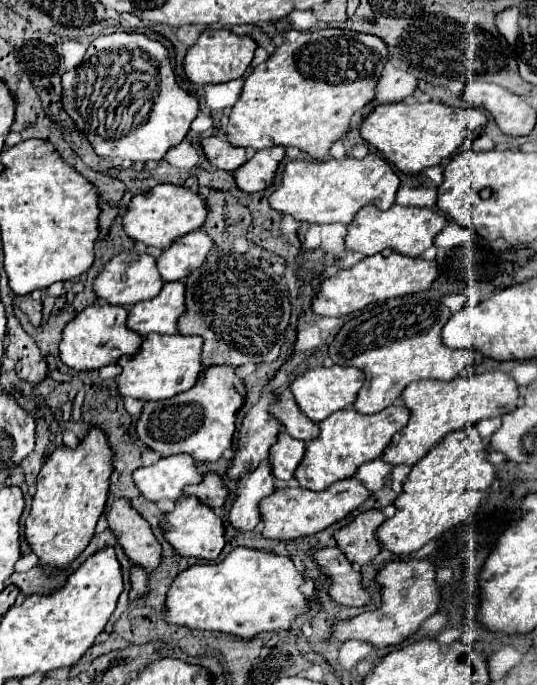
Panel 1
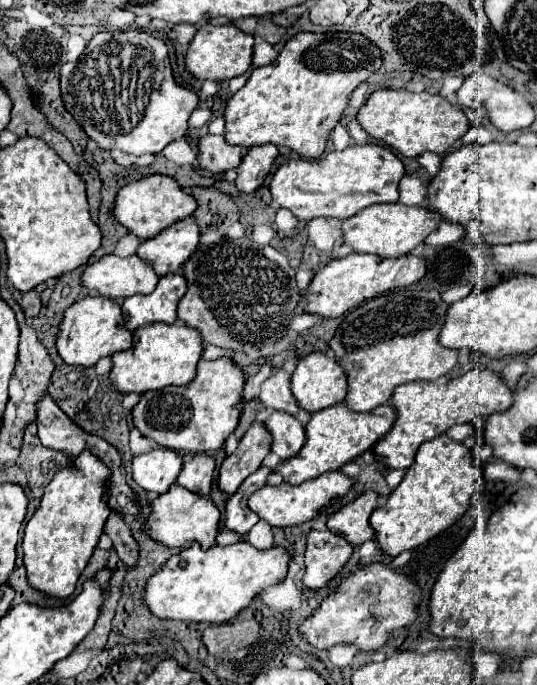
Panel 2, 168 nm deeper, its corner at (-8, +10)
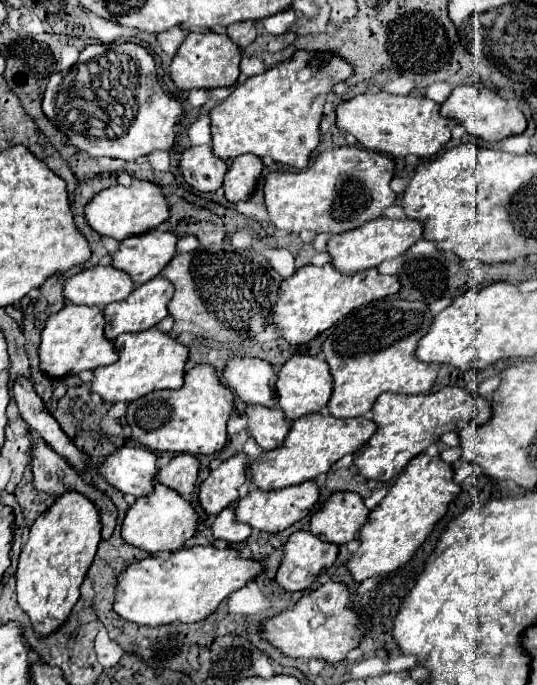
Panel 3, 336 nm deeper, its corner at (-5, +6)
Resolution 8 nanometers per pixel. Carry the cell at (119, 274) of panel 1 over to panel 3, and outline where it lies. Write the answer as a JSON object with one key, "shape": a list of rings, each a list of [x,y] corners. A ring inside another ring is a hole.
{"shape":[[[95,266],[71,276],[63,284],[63,296],[69,304],[107,306],[111,302],[125,300],[135,288],[133,280],[111,266]]]}

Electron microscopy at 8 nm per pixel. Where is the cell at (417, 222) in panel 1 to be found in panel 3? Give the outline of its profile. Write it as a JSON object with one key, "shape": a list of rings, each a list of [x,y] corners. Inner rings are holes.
{"shape":[[[377,218],[377,220],[371,220],[369,224],[365,224],[365,226],[357,228],[357,230],[331,236],[327,240],[327,252],[331,254],[331,264],[333,264],[333,268],[337,268],[337,272],[353,276],[357,272],[377,268],[383,260],[401,256],[421,236],[423,236],[423,226],[417,220],[409,220],[409,218],[403,218],[403,220]]]}

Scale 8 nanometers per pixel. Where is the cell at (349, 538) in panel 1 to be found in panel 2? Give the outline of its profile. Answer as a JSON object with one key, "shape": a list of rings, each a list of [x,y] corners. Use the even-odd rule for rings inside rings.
{"shape":[[[364,492],[354,502],[346,504],[328,518],[328,528],[344,536],[352,546],[360,546],[366,540],[374,538],[370,526],[370,514],[380,506],[380,496],[376,492]]]}

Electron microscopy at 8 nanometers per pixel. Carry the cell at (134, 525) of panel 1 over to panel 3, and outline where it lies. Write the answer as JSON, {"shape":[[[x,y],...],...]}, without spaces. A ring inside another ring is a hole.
{"shape":[[[17,376],[17,380],[13,380],[13,398],[19,406],[23,420],[29,424],[29,428],[33,428],[37,434],[41,434],[41,438],[55,452],[63,454],[69,464],[73,464],[79,472],[83,472],[83,464],[87,462],[87,456],[83,452],[79,452],[79,448],[75,448],[75,444],[71,440],[67,440],[65,432],[57,426],[57,420],[45,408],[43,400],[35,394],[29,378]]]}

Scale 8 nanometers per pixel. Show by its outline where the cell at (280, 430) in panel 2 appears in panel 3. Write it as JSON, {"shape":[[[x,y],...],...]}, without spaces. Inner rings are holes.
{"shape":[[[247,406],[247,428],[255,442],[263,450],[273,450],[281,446],[289,432],[289,424],[285,420],[285,414],[279,408],[267,408],[267,406]]]}

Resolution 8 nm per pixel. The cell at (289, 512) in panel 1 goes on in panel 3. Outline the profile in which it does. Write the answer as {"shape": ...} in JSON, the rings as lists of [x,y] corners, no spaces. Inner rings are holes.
{"shape":[[[303,482],[301,486],[297,484],[297,486],[289,486],[283,490],[271,490],[271,492],[253,490],[245,498],[235,502],[235,518],[237,518],[237,522],[249,524],[253,530],[273,534],[273,532],[281,532],[287,526],[305,518],[313,510],[317,498],[319,498],[319,488],[315,482]]]}

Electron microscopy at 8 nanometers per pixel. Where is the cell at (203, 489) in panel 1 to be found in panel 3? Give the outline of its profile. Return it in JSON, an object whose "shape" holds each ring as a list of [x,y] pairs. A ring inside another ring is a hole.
{"shape":[[[179,454],[169,460],[167,466],[157,470],[155,482],[161,482],[175,492],[179,492],[183,498],[191,498],[195,484],[199,476],[199,460],[191,454]]]}

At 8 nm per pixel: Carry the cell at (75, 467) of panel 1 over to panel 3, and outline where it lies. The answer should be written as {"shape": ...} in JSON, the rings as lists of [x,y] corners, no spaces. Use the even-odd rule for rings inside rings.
{"shape":[[[67,492],[57,498],[55,504],[35,520],[17,568],[17,602],[29,616],[35,636],[45,638],[67,622],[79,600],[79,586],[95,558],[99,540],[101,524],[97,510],[77,492]]]}

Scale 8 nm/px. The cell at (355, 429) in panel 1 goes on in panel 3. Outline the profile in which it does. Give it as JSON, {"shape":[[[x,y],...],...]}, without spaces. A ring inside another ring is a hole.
{"shape":[[[307,414],[293,422],[285,442],[275,450],[265,450],[255,462],[247,464],[247,480],[259,490],[281,490],[287,486],[303,484],[307,480],[325,474],[339,458],[357,452],[375,430],[375,422],[369,418],[333,418],[331,414]]]}

